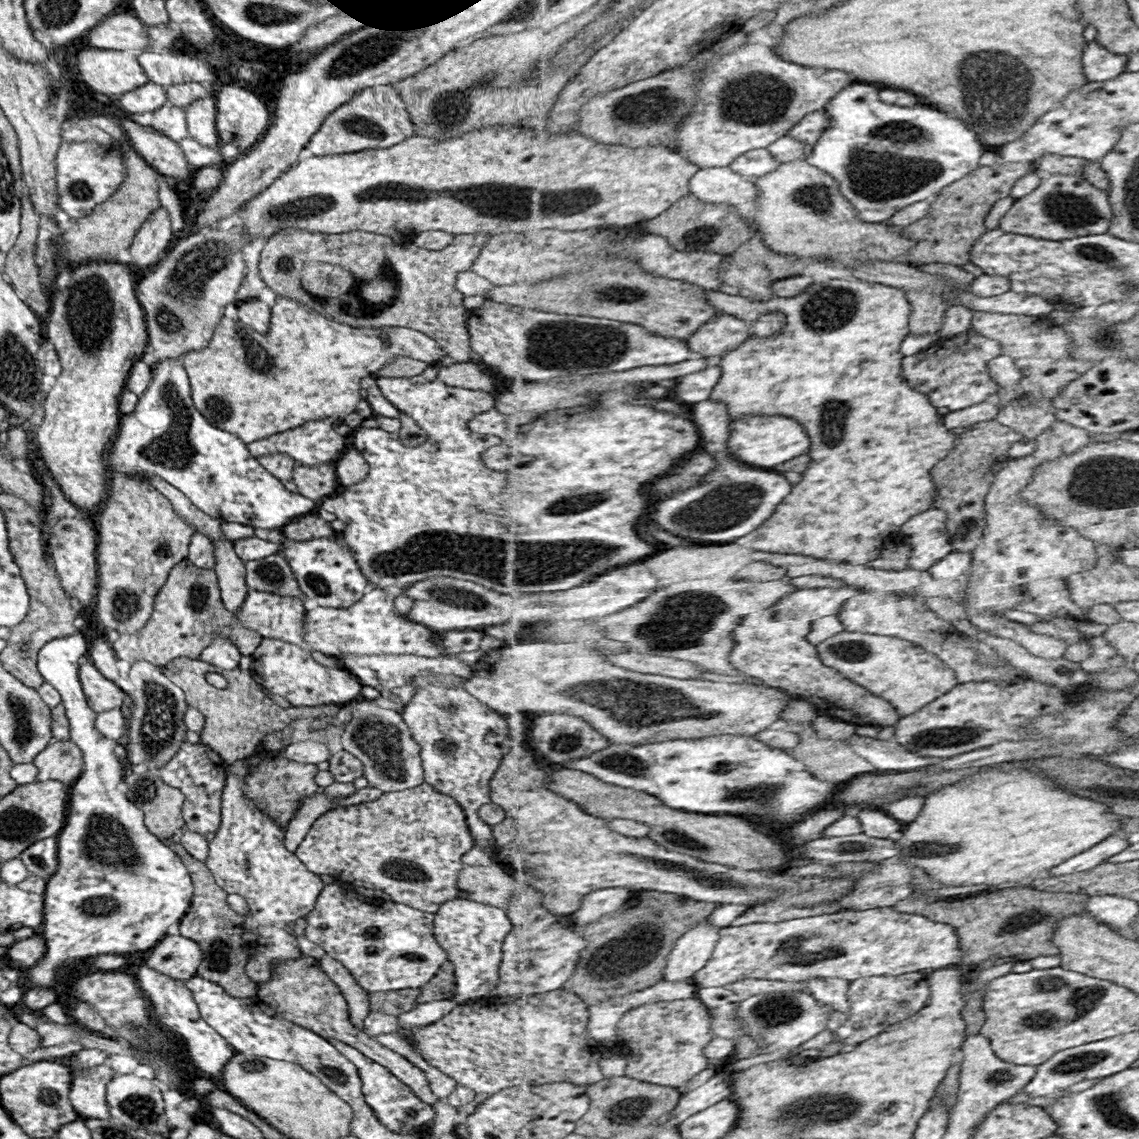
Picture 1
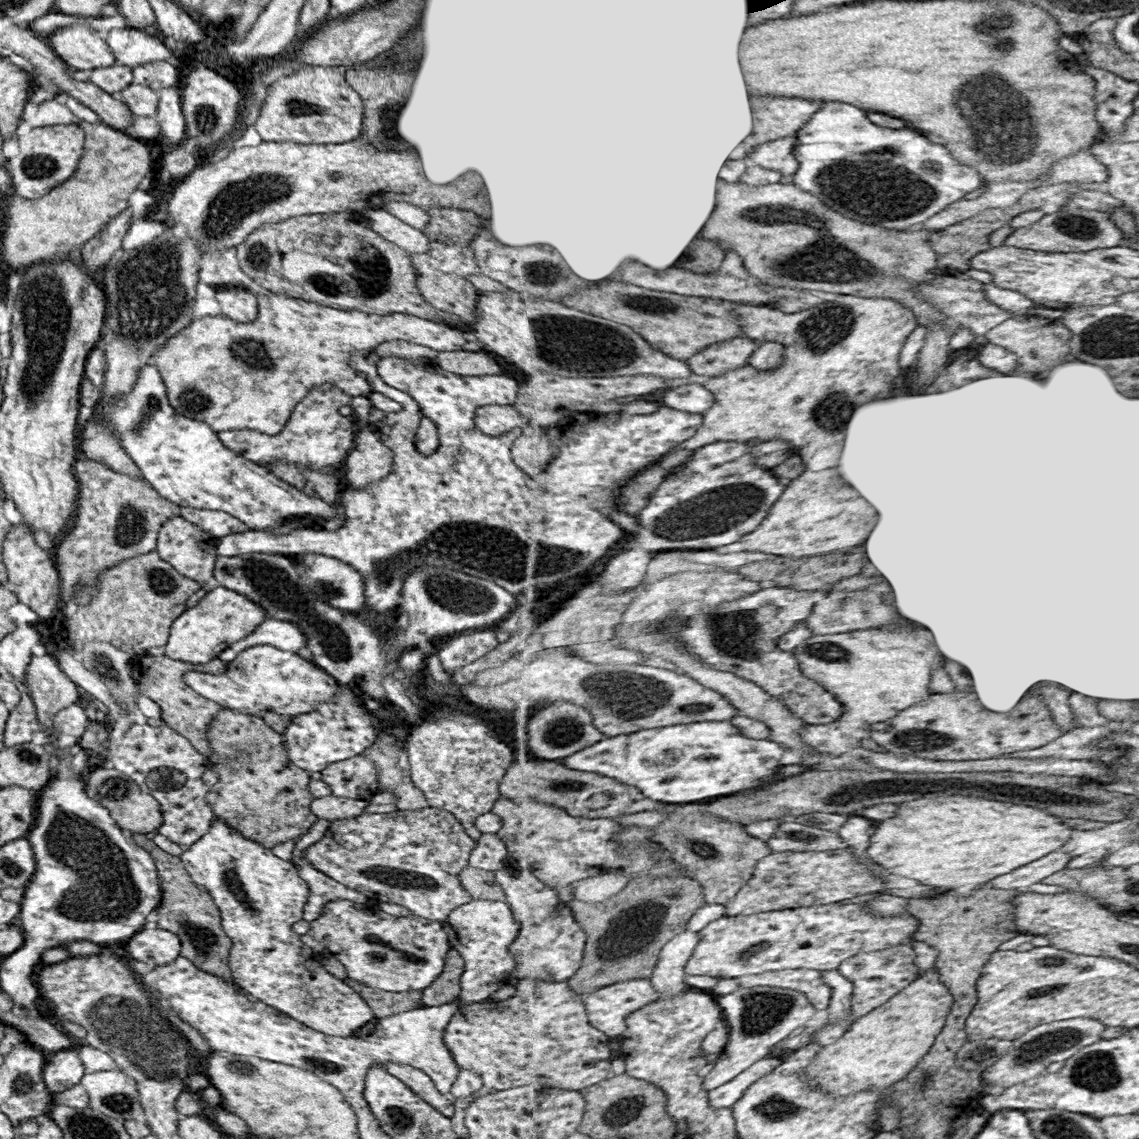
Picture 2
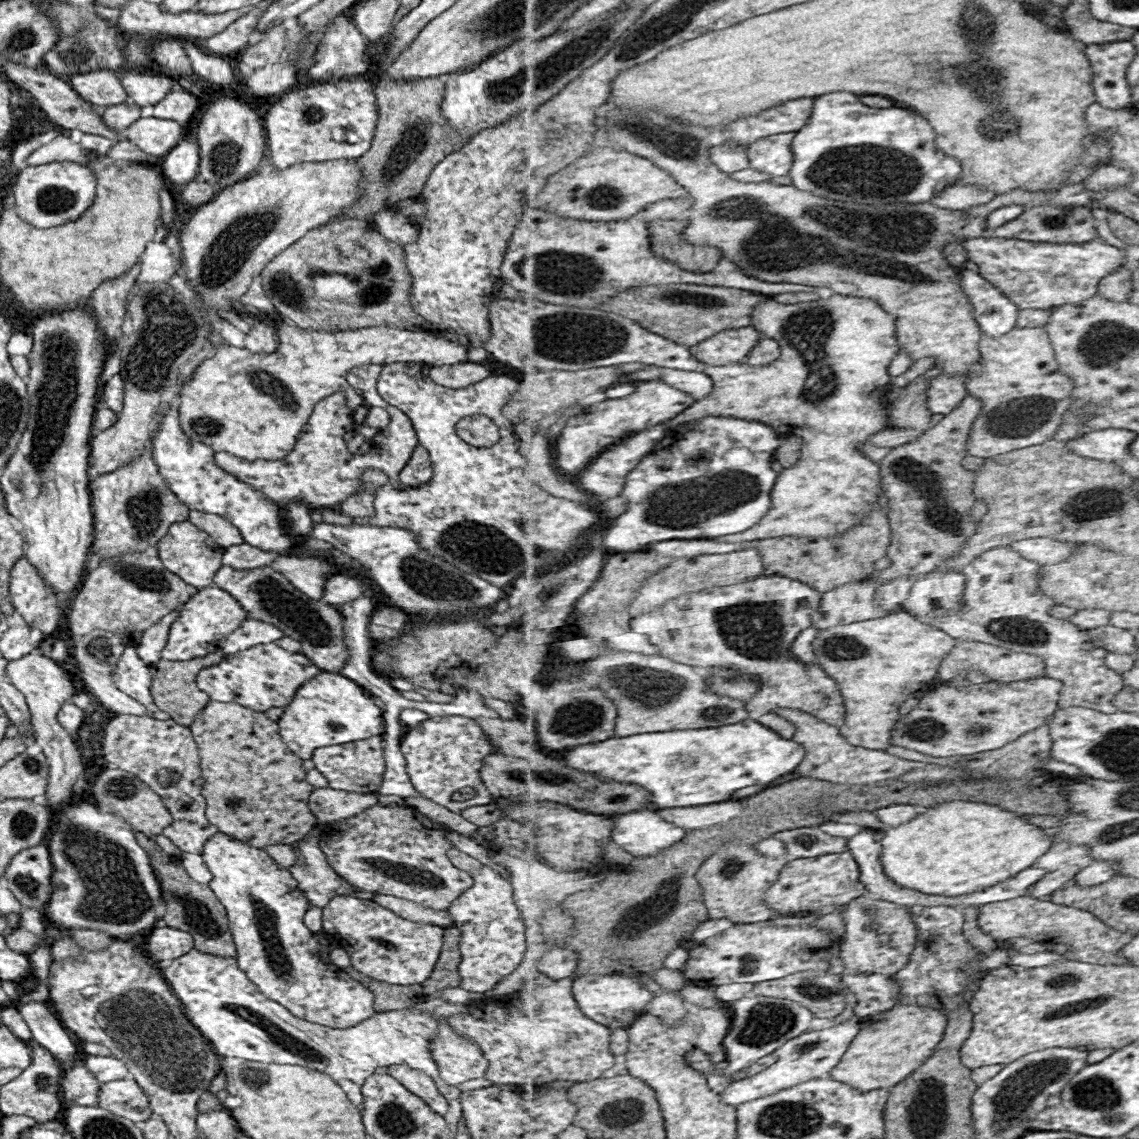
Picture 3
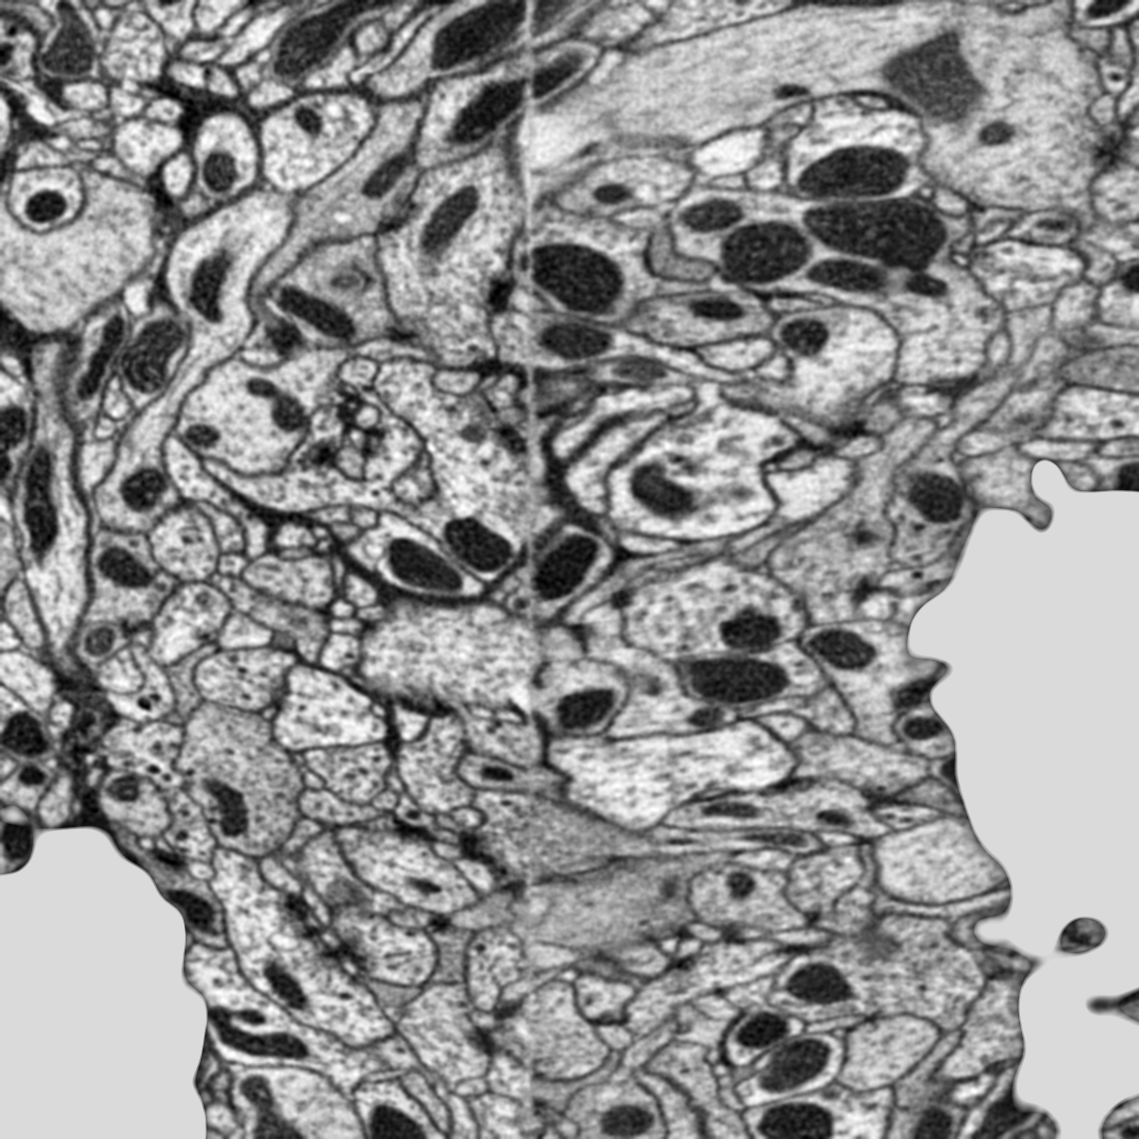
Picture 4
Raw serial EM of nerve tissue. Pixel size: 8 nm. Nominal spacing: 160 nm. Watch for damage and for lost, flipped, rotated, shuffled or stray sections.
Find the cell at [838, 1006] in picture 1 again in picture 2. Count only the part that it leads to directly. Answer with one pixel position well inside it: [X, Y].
[841, 1021]

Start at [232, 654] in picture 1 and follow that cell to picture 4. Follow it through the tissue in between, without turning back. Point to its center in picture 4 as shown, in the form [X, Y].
[192, 617]

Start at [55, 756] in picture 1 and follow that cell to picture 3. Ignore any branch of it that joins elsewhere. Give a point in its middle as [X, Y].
[25, 776]

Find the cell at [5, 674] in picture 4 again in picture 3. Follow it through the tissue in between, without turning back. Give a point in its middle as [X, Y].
[46, 687]

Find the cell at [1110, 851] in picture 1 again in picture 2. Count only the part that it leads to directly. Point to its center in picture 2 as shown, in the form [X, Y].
[1022, 878]

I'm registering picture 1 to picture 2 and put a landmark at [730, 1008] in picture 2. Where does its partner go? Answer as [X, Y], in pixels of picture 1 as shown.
[734, 1021]

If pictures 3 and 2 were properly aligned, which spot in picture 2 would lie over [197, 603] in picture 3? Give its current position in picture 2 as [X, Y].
[192, 600]

